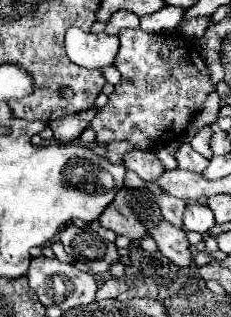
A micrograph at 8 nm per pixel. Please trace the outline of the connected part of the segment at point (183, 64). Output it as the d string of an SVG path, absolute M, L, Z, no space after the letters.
M123 29L119 39L121 49L113 65L121 73L121 83L109 95L109 103L97 109L89 129L95 131L99 145L129 141L135 149L157 151L161 145L181 139L193 117L203 109L209 93L213 93L211 69L179 31L147 33L143 29Z

